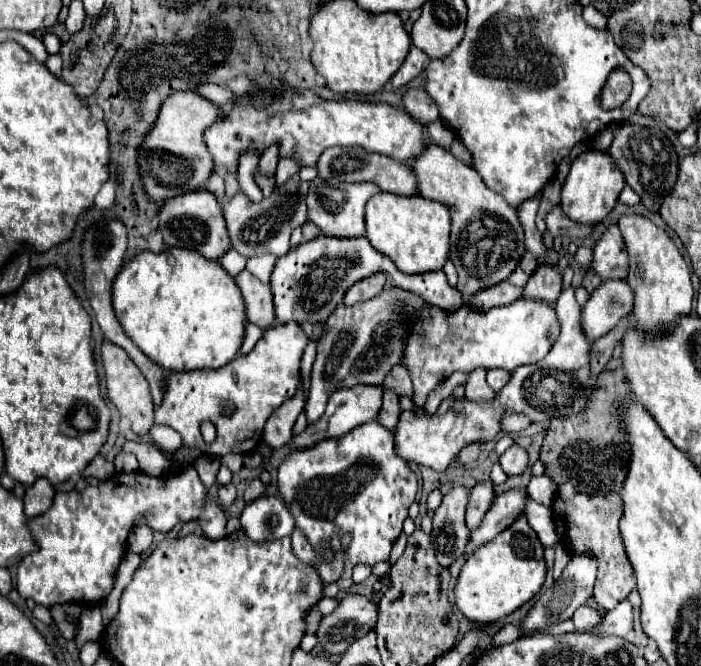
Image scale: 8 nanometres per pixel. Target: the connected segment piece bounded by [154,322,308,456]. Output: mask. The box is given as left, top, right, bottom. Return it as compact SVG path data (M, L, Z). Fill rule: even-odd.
M288 322L268 328L258 340L254 350L246 356L238 356L218 370L194 370L194 372L170 372L164 386L164 402L156 408L156 424L166 424L180 432L182 442L188 446L200 446L202 452L212 456L246 454L256 446L256 428L260 422L260 436L268 416L290 400L300 386L300 360L308 338L300 324ZM204 420L214 422L216 440L214 446L206 446L200 434Z

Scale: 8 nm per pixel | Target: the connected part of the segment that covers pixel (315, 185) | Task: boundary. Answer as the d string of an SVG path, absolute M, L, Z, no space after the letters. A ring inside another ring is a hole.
M314 178L310 182L310 192L308 192L308 218L322 230L322 234L338 236L338 238L360 236L364 234L364 206L378 192L380 188L372 182L348 184L338 180Z

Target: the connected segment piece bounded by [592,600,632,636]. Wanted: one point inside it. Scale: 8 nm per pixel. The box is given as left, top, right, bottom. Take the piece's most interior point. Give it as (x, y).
(618, 621)

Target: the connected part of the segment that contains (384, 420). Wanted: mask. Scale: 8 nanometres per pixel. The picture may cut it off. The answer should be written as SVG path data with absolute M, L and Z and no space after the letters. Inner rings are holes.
M384 390L384 404L380 408L380 424L388 430L394 430L400 420L402 408L400 408L400 396L392 390Z

